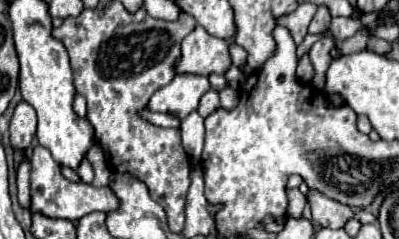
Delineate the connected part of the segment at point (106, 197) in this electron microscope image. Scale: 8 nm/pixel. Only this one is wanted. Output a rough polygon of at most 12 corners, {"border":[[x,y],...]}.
{"border":[[50,150],[30,158],[30,212],[80,220],[118,210],[106,188],[74,184]]}

